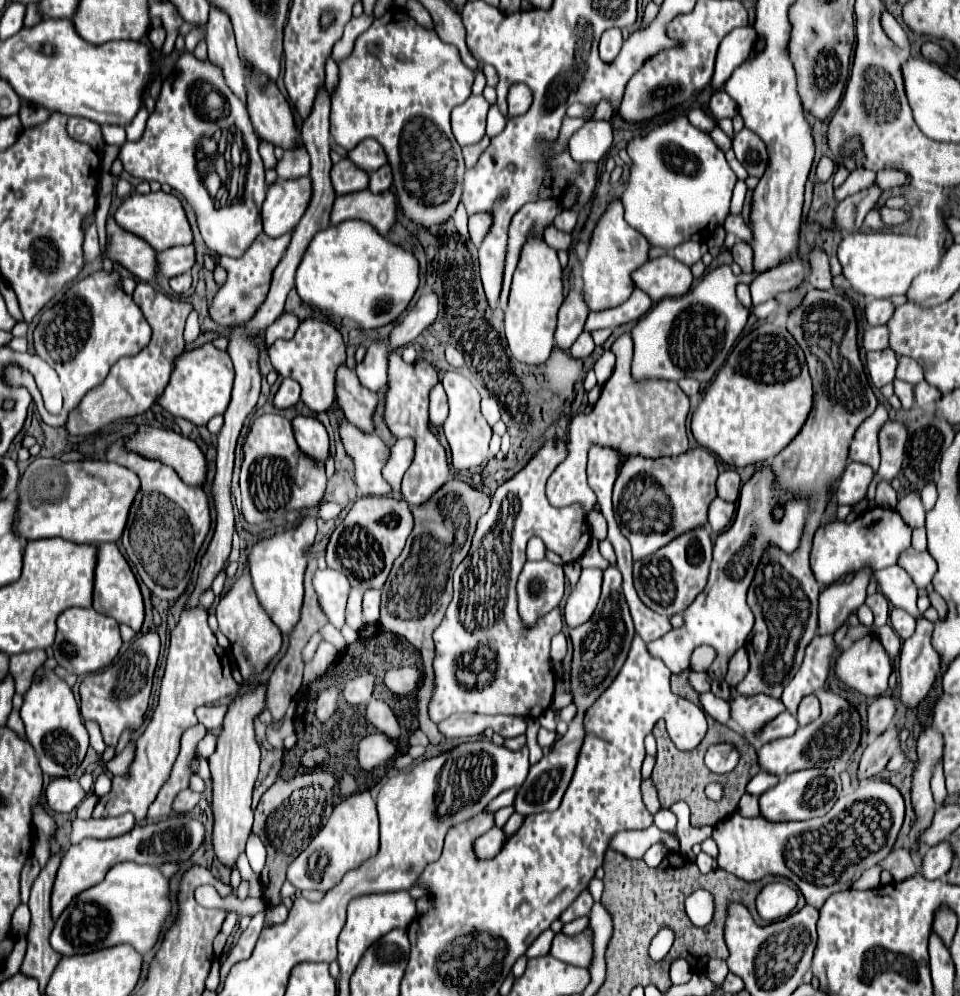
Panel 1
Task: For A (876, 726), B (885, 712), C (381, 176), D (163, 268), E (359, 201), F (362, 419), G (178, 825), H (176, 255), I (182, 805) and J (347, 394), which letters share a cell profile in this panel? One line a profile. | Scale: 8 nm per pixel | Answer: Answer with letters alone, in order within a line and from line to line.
A B
C
D H
E
F J
G
I

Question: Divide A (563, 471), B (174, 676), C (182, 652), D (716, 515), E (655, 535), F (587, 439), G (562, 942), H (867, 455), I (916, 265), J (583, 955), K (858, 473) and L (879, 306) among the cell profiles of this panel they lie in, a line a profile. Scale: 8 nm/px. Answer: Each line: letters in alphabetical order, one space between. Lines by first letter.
A F
B C
D
E
G J
H
I
K
L

